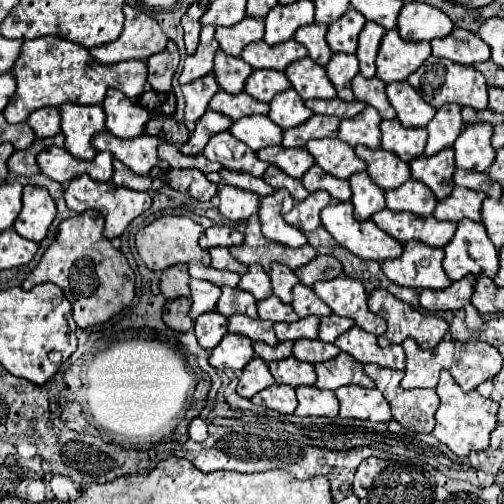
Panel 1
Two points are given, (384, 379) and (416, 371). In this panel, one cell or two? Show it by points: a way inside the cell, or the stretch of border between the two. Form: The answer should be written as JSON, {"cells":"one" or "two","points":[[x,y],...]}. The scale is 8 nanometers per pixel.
{"cells":"two","points":[[403,372],[404,378],[401,380],[401,386],[403,388],[435,389]]}

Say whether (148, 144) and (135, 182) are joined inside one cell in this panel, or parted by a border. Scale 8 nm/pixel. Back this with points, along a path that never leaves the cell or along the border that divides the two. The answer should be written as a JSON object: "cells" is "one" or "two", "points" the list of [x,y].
{"cells":"two","points":[[114,159],[123,162],[123,164],[125,164],[127,168],[130,168],[133,172],[135,172],[135,174],[140,174],[141,176],[150,175]]}

